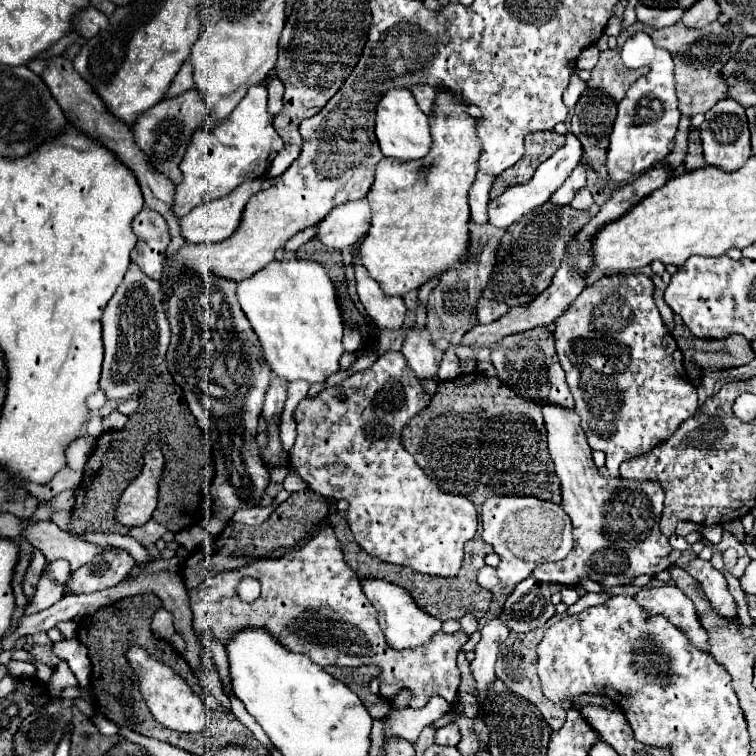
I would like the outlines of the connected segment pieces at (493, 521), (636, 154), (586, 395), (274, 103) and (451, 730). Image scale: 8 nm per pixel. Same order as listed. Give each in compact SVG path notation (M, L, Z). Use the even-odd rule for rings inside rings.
M492 496L482 506L482 538L494 546L500 556L498 578L502 586L514 588L528 578L542 562L556 562L572 550L572 522L562 506L540 500L536 496Z
M644 32L630 36L622 48L622 62L626 66L650 66L650 74L636 80L626 92L624 100L618 104L618 116L610 134L606 170L614 182L628 182L634 174L650 170L654 164L662 162L674 148L674 134L680 120L678 100L674 92L674 64L668 50L656 48L652 38ZM644 104L662 104L660 112L646 108Z
M644 274L602 276L594 284L586 286L570 308L554 322L556 352L576 402L576 414L582 418L582 428L588 436L590 448L606 454L606 468L612 478L620 477L619 468L624 460L636 458L666 442L680 424L692 418L698 410L696 386L686 376L684 356L678 352L676 340L660 318L652 292L654 284Z
M272 76L266 84L268 88L268 112L278 114L282 110L282 96L284 96L284 84L278 76Z
M446 724L446 726L438 728L438 732L436 732L436 744L456 746L458 742L460 742L460 728L456 728L456 724Z

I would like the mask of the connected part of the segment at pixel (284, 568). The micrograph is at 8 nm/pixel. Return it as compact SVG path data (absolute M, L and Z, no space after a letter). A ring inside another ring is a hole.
M330 526L282 558L260 558L244 568L220 572L202 582L198 588L190 590L190 608L192 628L198 638L210 632L226 646L240 630L264 628L270 636L276 636L284 648L308 656L318 666L356 668L370 664L380 668L380 694L386 700L392 700L400 688L410 688L412 708L426 706L434 694L442 694L442 698L452 704L458 702L460 672L456 668L456 656L468 640L468 634L462 630L456 634L438 632L426 646L404 652L392 650L384 640L376 610L364 596L358 576L342 558L340 542ZM242 576L254 576L262 584L262 594L252 604L236 596L236 580Z

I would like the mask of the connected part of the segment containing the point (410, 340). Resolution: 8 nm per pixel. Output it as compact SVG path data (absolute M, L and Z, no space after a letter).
M426 328L422 332L414 332L414 330L406 332L402 354L420 382L436 380L444 354L432 346L430 334Z

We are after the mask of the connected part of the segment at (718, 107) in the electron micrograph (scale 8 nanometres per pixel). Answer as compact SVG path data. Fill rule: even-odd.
M730 98L720 100L720 104L714 104L706 112L706 120L700 126L700 138L702 138L702 146L704 146L706 164L716 166L724 172L732 172L732 170L744 166L746 160L752 156L750 154L750 132L748 132L746 112L738 102L734 102Z

